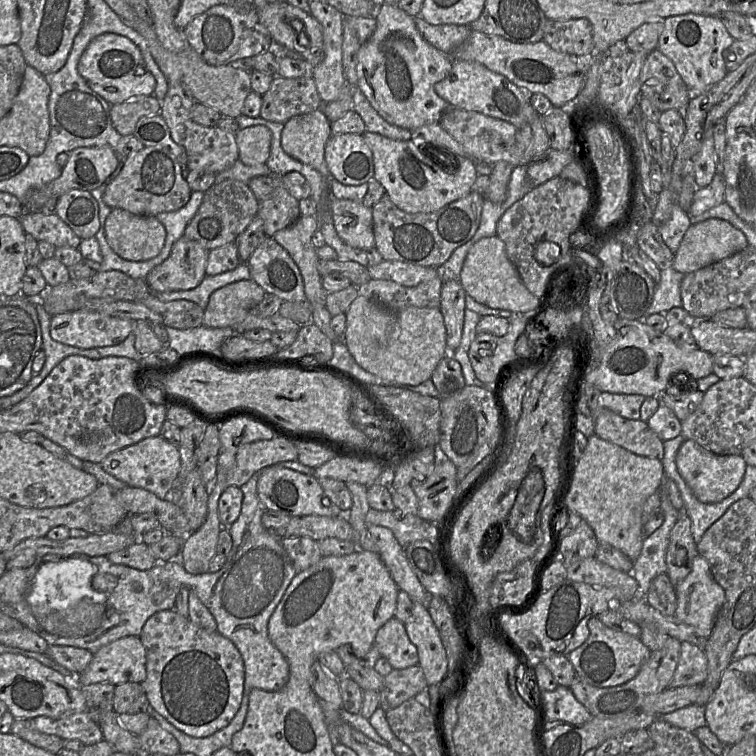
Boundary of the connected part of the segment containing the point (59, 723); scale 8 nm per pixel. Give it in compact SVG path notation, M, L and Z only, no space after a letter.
M87 711L65 715L61 718L37 716L31 723L39 732L56 735L63 740L79 740L85 746L99 743L103 733Z

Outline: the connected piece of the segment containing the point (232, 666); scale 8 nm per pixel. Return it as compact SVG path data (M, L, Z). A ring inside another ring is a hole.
M163 610L145 623L141 642L146 650L146 678L141 686L151 710L164 717L185 734L207 737L227 726L237 713L245 692L245 668L242 656L232 641L217 631L209 632L174 610Z

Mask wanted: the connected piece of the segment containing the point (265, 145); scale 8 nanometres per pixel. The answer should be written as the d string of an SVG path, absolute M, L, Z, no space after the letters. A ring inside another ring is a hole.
M262 125L240 129L235 133L238 159L247 166L265 164L271 153L271 131Z

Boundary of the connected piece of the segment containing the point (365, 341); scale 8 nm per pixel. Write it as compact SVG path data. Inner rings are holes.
M358 295L345 314L343 342L348 351L359 366L384 380L416 386L430 379L443 357L454 358L455 350L450 350L446 343L446 328L439 308L411 306L403 310L388 310L376 301Z

